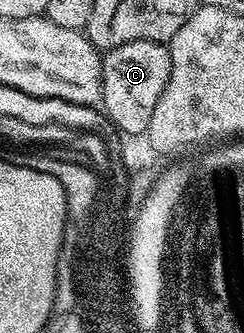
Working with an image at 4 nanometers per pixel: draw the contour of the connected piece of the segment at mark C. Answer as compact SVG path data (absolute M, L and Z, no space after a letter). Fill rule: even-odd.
M144 40L127 42L127 46L115 46L101 57L101 104L104 114L121 133L135 135L149 131L151 114L159 103L159 94L163 94L167 86L167 78L171 78L171 54L165 44Z

